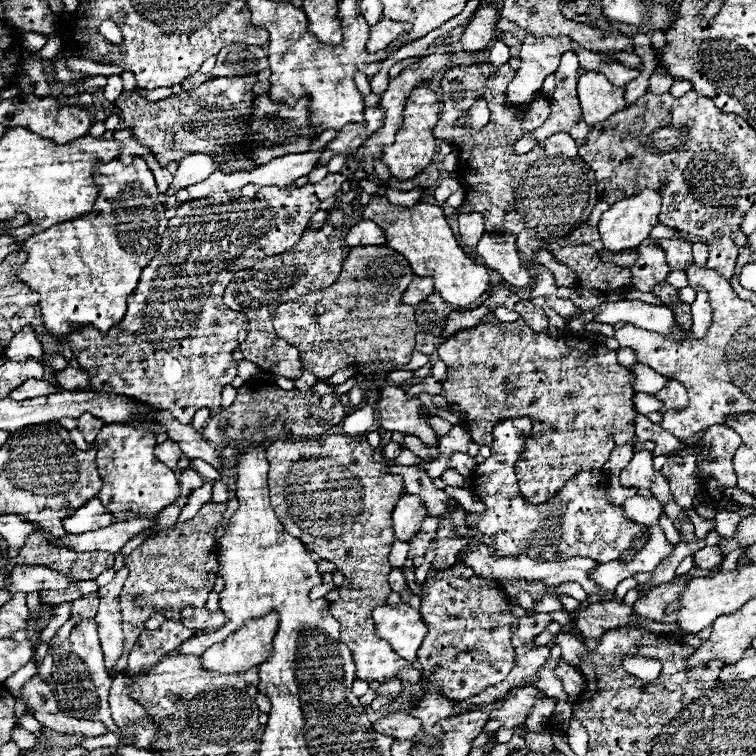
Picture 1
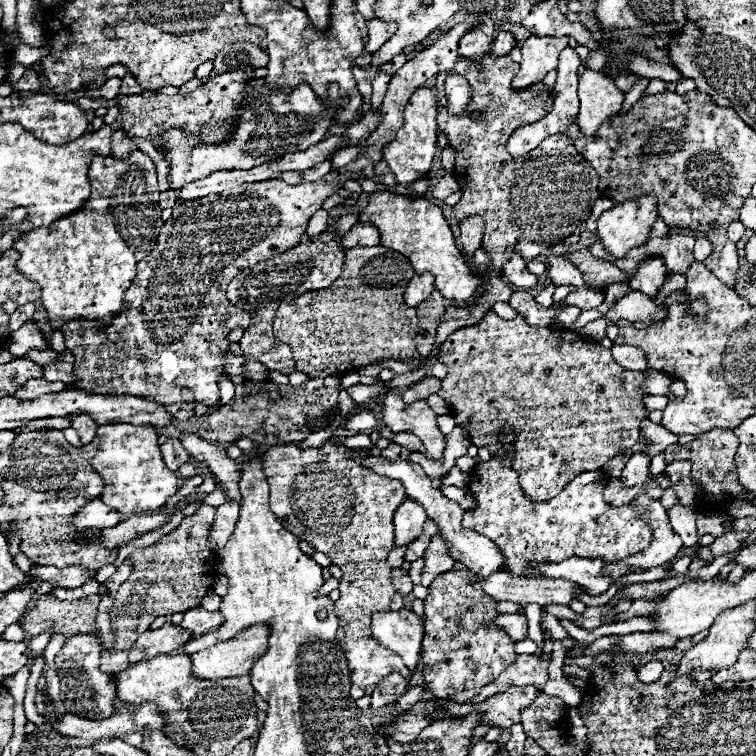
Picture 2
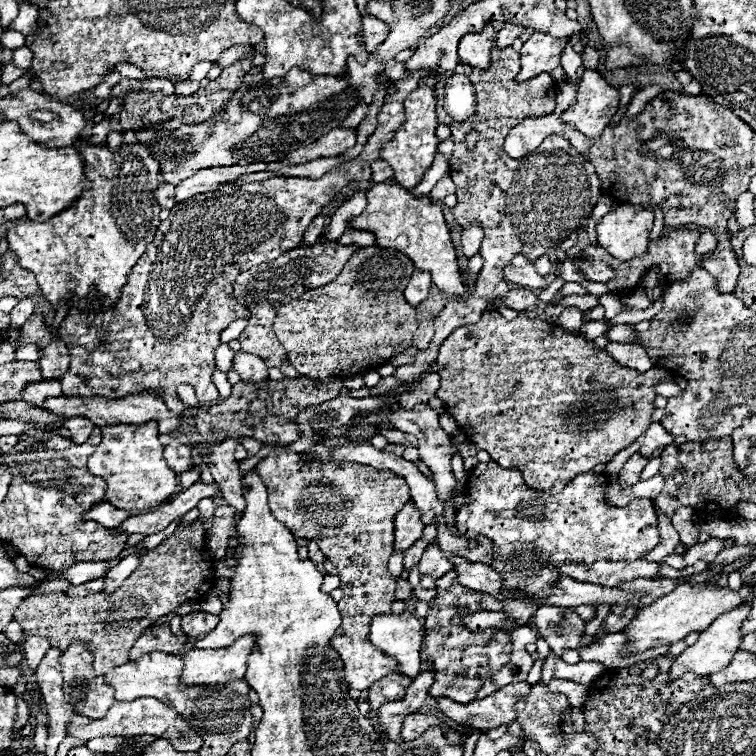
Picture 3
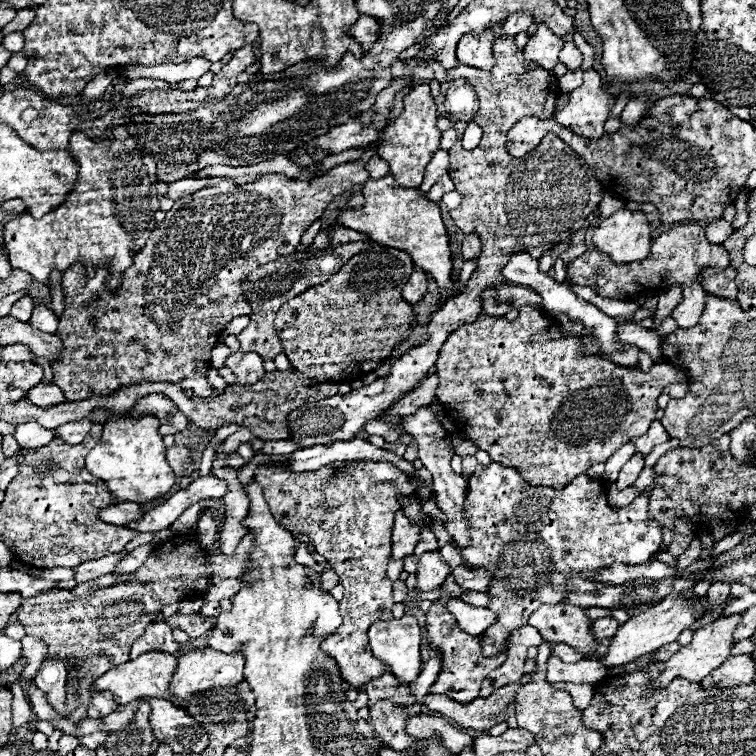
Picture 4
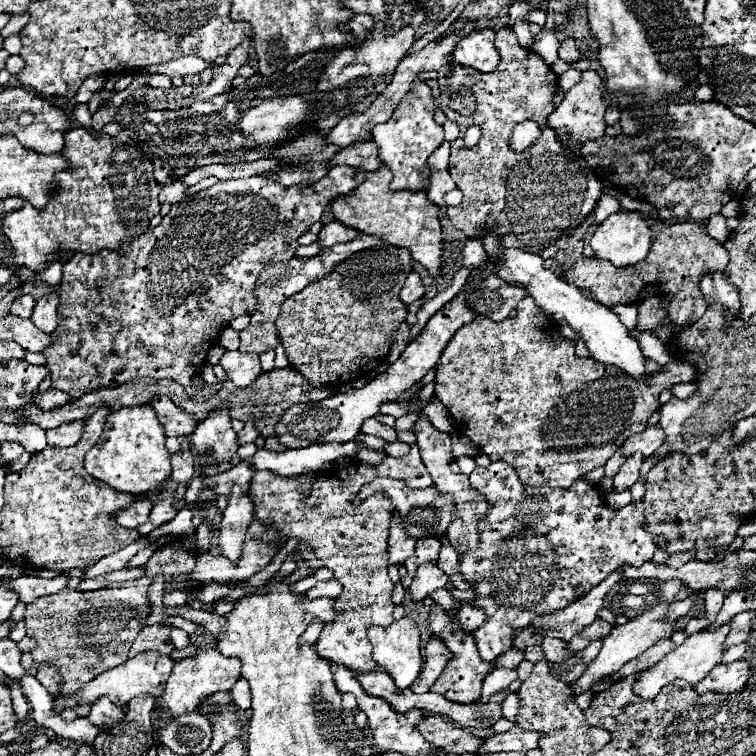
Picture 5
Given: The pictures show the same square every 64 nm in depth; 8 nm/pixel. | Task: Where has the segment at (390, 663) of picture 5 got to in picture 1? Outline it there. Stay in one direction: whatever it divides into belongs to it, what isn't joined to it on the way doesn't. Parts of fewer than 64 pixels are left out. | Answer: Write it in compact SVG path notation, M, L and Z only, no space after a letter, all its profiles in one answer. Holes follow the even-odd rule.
M400 604L396 608L378 606L372 616L376 620L378 636L390 642L398 656L410 664L416 662L416 652L426 636L426 626L420 618L420 612L408 604Z

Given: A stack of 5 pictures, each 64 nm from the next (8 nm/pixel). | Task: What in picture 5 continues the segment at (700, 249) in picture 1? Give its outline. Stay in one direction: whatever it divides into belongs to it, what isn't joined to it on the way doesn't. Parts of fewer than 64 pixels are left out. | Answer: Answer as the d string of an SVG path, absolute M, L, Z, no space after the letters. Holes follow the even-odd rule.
M716 214L716 216L712 216L710 220L708 220L708 226L706 226L706 230L708 230L708 234L710 234L710 238L714 238L714 240L718 240L720 244L730 236L730 228L726 226L726 218L722 216L722 214Z

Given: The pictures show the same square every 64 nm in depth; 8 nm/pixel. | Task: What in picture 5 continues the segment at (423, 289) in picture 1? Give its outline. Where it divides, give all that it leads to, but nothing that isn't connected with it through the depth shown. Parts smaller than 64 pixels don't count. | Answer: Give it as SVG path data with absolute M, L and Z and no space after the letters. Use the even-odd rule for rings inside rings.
M410 272L404 288L400 290L400 300L404 304L412 304L416 300L420 300L424 296L424 284L422 284L422 278L418 272Z

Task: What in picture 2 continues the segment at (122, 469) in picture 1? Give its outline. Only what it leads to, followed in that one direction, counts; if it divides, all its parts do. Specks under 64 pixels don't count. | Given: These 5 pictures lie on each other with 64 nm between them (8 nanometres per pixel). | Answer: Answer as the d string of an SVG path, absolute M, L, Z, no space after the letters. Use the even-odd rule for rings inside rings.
M104 424L98 428L100 448L92 458L92 468L104 478L104 490L100 500L112 506L122 516L144 514L160 510L176 492L178 478L162 462L158 434L152 426L132 426L132 424Z

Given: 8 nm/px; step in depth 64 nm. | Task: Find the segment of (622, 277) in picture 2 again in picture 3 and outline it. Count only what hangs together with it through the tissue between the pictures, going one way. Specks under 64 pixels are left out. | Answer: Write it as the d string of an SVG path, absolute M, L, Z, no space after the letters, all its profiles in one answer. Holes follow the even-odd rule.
M580 262L580 270L590 282L608 282L616 276L616 272L606 262Z

